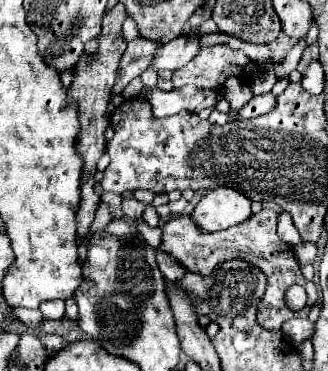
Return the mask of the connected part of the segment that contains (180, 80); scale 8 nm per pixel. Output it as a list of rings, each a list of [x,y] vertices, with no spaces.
[[[225,44],[209,46],[201,48],[191,64],[175,70],[171,82],[175,88],[191,84],[205,90],[221,90],[229,76],[239,76],[239,70],[245,74],[245,68],[249,74],[253,72],[253,64],[239,50],[231,50]]]

